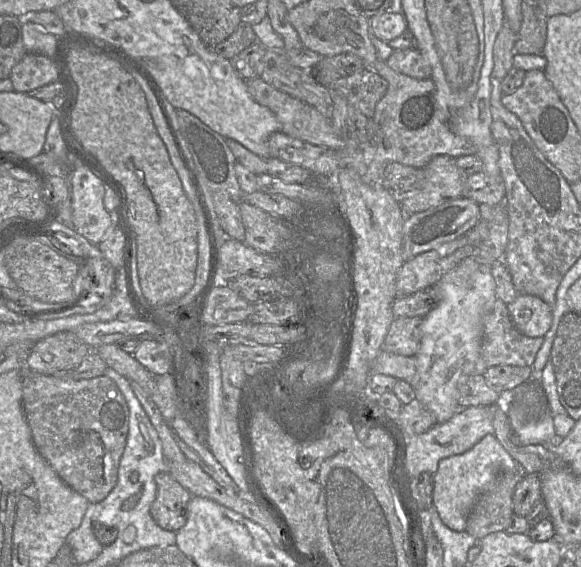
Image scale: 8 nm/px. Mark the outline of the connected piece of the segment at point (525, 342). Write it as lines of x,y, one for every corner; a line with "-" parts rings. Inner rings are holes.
497,299
492,311
484,318
482,358
488,368
499,365
532,368
544,337
531,338
519,332
507,305

